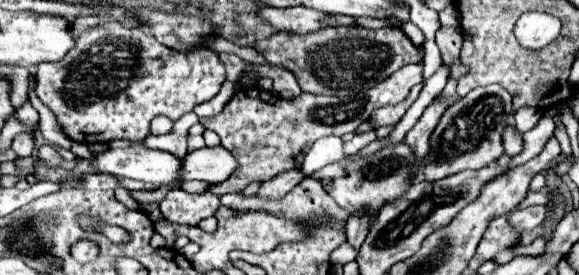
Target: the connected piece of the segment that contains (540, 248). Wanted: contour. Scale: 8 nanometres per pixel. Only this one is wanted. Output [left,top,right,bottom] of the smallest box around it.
[514,240,546,256]

